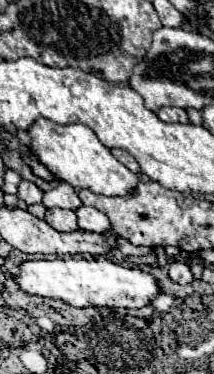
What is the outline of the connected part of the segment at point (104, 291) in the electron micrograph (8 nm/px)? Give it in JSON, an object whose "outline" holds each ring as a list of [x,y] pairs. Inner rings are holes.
{"outline":[[[104,257],[98,259],[54,259],[54,261],[26,261],[16,273],[16,283],[40,297],[62,299],[72,307],[128,307],[140,309],[150,305],[160,295],[160,285],[154,275],[142,271],[140,267],[122,267]]]}

